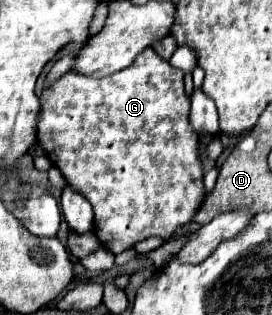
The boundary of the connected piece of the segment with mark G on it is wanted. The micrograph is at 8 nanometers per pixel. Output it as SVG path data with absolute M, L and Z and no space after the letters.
M152 47L145 49L128 69L124 69L120 73L98 79L98 77L82 75L82 73L72 69L72 71L64 73L60 79L56 79L54 83L50 83L42 91L42 95L40 95L40 113L36 117L38 145L42 147L44 155L50 159L50 163L60 169L66 183L72 189L80 191L80 195L90 201L90 205L94 207L94 233L100 239L100 243L106 249L110 249L114 255L126 251L128 247L134 247L136 243L140 243L140 241L144 241L148 237L162 237L164 241L168 241L178 227L192 221L192 217L196 215L200 203L204 201L202 163L200 163L200 157L198 157L198 135L188 123L188 113L190 113L190 99L184 93L184 81L182 81L180 71L176 71L168 61L164 61Z

